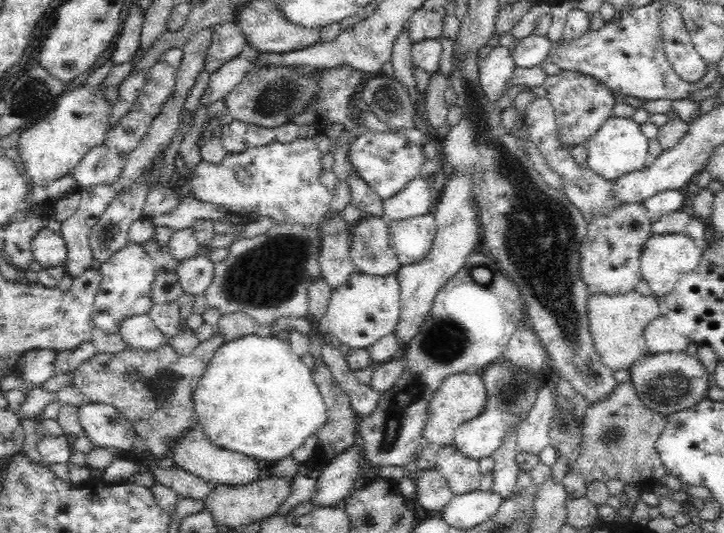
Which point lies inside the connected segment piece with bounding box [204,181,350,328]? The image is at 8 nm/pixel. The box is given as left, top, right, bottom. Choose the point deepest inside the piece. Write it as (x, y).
(265, 277)

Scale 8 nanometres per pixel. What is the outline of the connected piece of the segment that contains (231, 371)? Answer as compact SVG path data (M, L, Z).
M250 334L222 343L213 352L198 388L194 390L197 424L210 442L243 455L274 461L292 456L306 439L326 424L327 410L320 386L314 382L310 368L292 351L290 343L272 334Z

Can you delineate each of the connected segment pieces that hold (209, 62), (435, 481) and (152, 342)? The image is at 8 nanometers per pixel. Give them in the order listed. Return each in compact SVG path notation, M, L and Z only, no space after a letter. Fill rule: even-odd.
M234 21L216 25L206 56L206 70L215 72L226 60L236 56L246 42L244 37L243 31Z
M434 469L421 472L419 476L414 499L426 510L441 512L453 498L446 481Z
M146 314L126 320L118 333L127 346L144 352L156 352L170 342L168 335Z

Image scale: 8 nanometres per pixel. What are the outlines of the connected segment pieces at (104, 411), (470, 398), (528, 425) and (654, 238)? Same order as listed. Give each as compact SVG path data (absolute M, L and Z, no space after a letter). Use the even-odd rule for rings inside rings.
M88 403L80 407L80 422L85 435L100 448L130 452L137 432L117 408L106 404Z
M464 371L455 375L447 376L434 394L432 402L428 404L430 416L424 428L424 437L430 442L435 442L439 446L452 444L455 430L465 422L478 418L486 410L488 404L488 389L484 383L481 371Z
M541 387L535 394L525 418L516 432L518 448L538 455L551 442L550 428L555 414L555 395L548 388Z
M670 233L664 235L652 235L643 245L639 258L641 276L649 283L653 295L668 296L676 283L685 275L690 275L703 261L701 248L696 241L685 233Z

